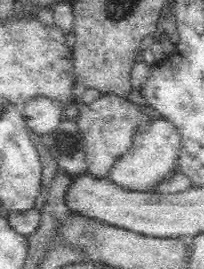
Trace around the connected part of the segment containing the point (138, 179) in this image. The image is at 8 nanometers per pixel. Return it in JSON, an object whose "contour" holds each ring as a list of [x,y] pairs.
{"contour":[[[167,116],[140,118],[132,124],[132,142],[120,154],[118,160],[110,168],[108,178],[131,190],[145,190],[156,186],[173,168],[177,167],[179,152],[182,150],[184,139],[180,129]]]}

